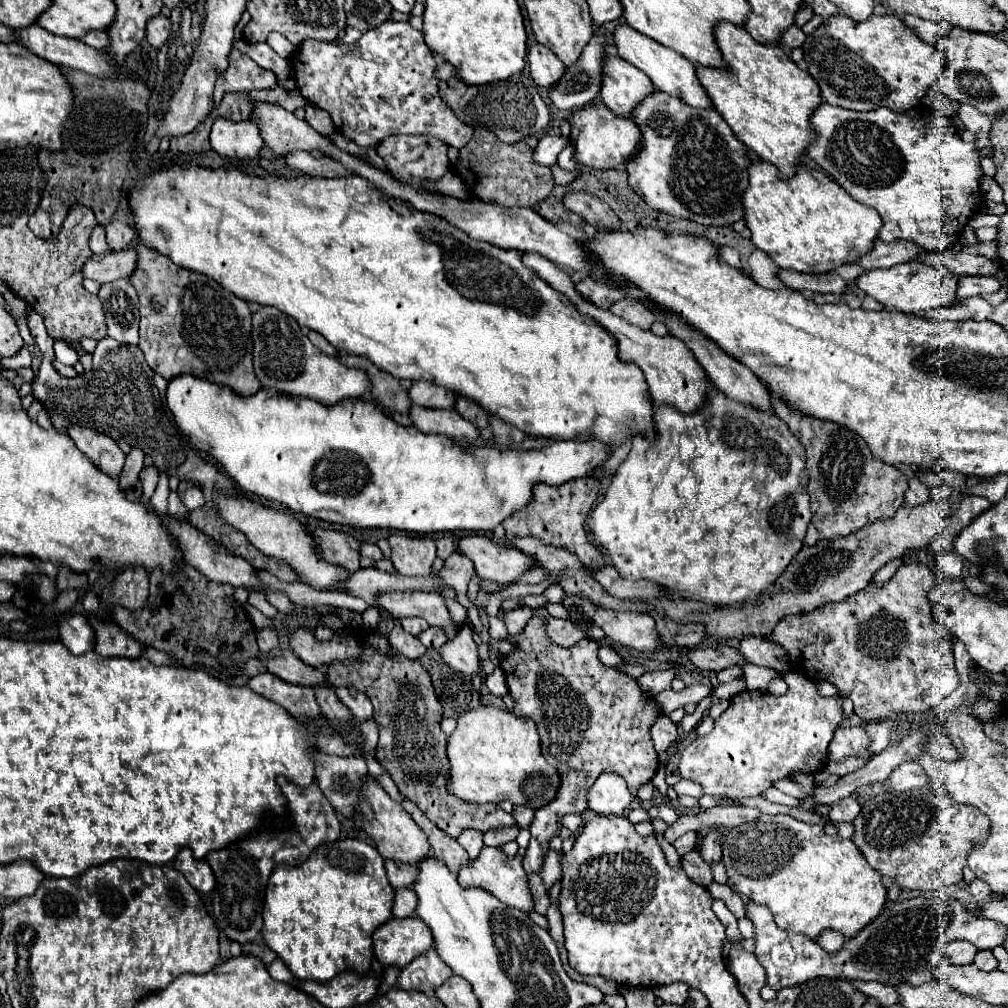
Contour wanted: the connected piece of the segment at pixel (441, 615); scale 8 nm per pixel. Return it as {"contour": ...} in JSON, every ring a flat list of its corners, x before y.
{"contour":[[387,592,377,596,377,606,393,614,395,618,421,616,431,626,445,628,449,638,457,636,455,622,445,608,445,600,437,592]]}

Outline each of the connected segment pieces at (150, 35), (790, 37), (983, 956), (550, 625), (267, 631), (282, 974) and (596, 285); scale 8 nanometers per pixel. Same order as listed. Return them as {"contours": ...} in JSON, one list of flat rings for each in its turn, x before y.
{"contours":[[[163,14,153,16,153,18,147,22,147,28,145,28,145,32,147,32,147,42,149,42,151,46,155,46,155,48,161,48,161,46,165,44,167,36,169,36,169,28,171,28,171,22,169,22,167,16,163,16]],[[795,24,791,26,791,28,787,28,785,32,783,32,783,44,787,44,789,48,801,48,803,46,803,42,805,42,805,34,803,34,803,30,801,28,797,28]],[[979,950,975,956,975,964,979,966,979,970,985,970,985,972,991,972,997,968,997,960,991,954,991,950]],[[549,618,547,620,547,634,555,644,559,644,563,648,573,646,581,638,585,638,585,632,581,632,577,626,573,626,573,622,561,620,561,618]],[[263,628,263,630,257,630,257,644,259,644,259,650,263,654,271,652,273,648,279,646,279,638,277,638,277,632,271,630,271,628]],[[279,958,275,959,271,964,266,964,266,968,273,979,291,985,296,984,296,978]],[[583,278,575,288,583,298,591,300,599,308,609,308,613,302,625,298,625,294,621,290,617,290,613,286,607,286,603,282,595,282,591,278]]]}

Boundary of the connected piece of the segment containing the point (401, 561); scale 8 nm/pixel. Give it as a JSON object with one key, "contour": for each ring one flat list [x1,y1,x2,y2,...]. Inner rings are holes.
{"contour":[[403,534,389,536,391,562,403,576,429,576,435,560,435,542,431,538,411,538]]}

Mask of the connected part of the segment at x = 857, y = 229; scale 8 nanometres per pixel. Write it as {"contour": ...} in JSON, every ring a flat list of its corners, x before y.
{"contour":[[753,162,747,172,749,186,741,202,745,210,745,224,751,230,751,242,755,248,763,250,779,268,791,268,807,274,831,272,869,252,877,240,877,232,881,228,877,210,853,200,837,182,833,182,823,172,799,164,793,178,781,180,777,168,773,168,769,162]]}

